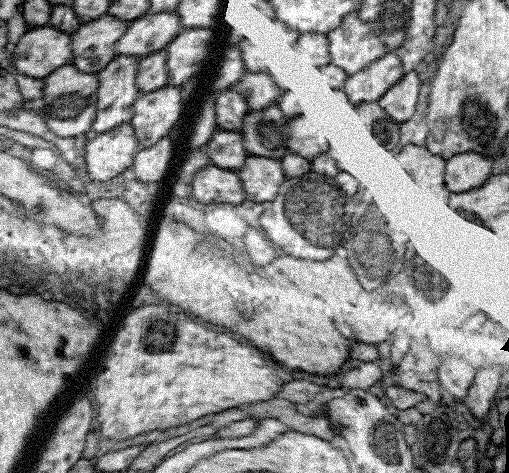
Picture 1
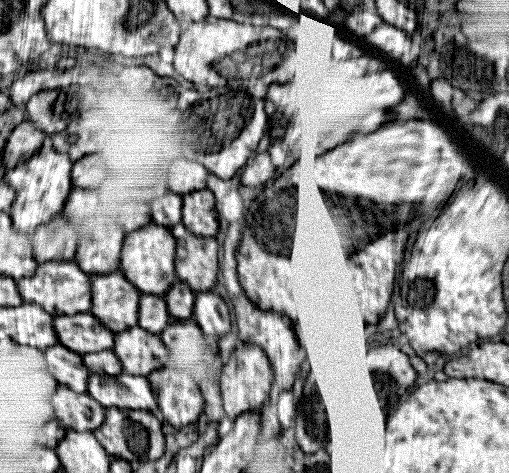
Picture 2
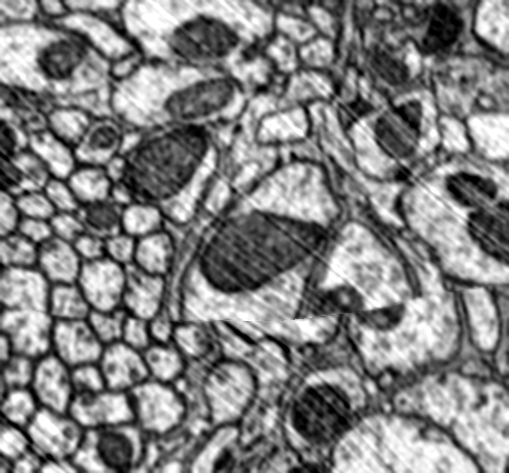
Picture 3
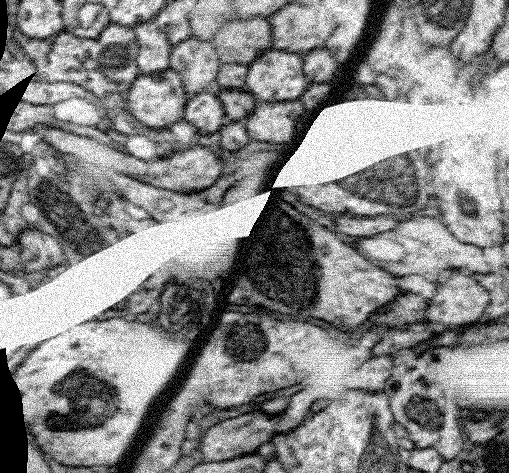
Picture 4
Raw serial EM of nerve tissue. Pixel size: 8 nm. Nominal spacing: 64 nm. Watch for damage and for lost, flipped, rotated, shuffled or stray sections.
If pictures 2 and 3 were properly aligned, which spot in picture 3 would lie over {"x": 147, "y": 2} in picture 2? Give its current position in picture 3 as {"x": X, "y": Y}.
{"x": 77, "y": 41}

